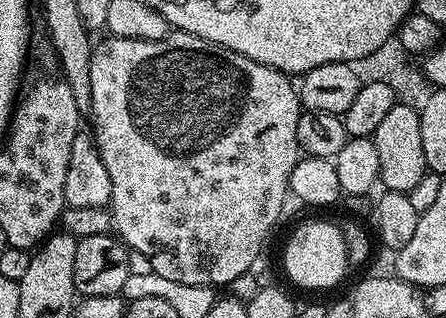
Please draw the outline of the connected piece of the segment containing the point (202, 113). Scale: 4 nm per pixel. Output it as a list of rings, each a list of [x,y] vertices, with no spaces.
[[[171,29],[165,37],[161,37],[161,41],[114,37],[104,40],[104,43],[96,42],[91,53],[89,118],[95,126],[95,147],[99,150],[101,161],[105,163],[106,172],[109,173],[109,185],[113,185],[109,210],[114,234],[122,239],[136,256],[144,255],[149,265],[147,267],[166,280],[179,281],[184,285],[226,288],[235,282],[237,277],[255,267],[255,258],[262,253],[263,242],[266,241],[267,234],[274,229],[275,222],[283,211],[283,202],[289,199],[289,177],[301,158],[297,141],[297,121],[301,114],[301,104],[296,84],[283,72],[269,65],[261,65],[233,49],[225,49],[201,37],[193,37],[193,33]]]

